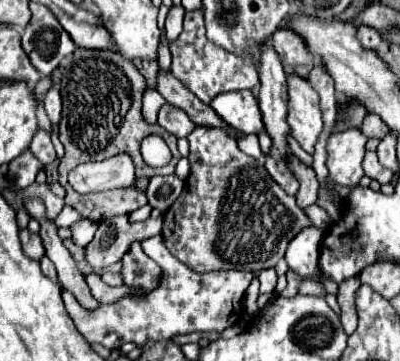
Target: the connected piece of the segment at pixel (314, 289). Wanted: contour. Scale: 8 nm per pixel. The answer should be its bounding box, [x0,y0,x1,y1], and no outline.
[298,281,326,297]

